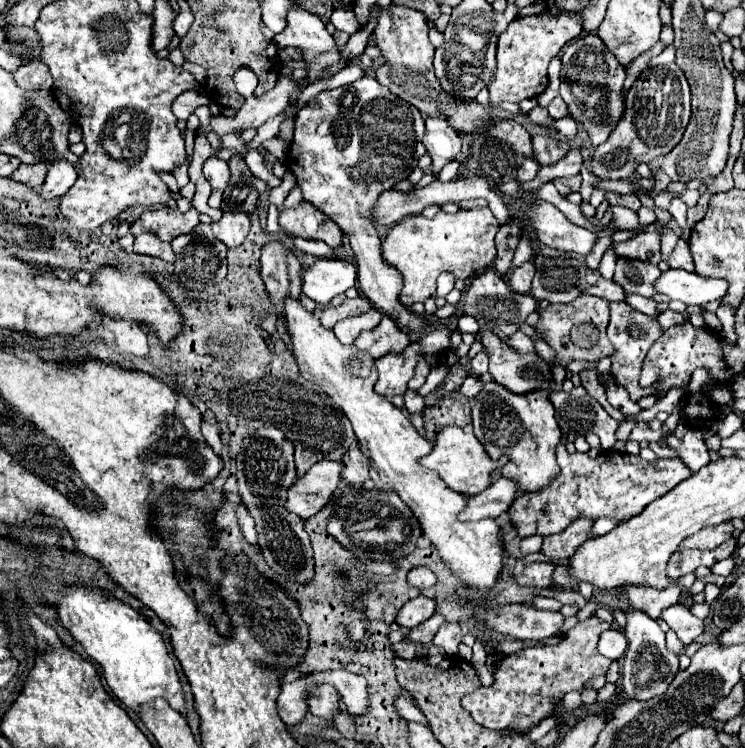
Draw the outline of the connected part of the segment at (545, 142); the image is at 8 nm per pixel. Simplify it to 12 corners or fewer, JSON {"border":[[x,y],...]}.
{"border":[[534,136],[536,160],[542,166],[562,160],[570,146],[564,138]]}

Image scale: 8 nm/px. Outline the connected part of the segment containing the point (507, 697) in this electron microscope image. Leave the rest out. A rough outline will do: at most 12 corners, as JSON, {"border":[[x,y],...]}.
{"border":[[592,616],[560,644],[506,656],[464,696],[490,730],[528,732],[566,692],[606,674],[610,624]]}

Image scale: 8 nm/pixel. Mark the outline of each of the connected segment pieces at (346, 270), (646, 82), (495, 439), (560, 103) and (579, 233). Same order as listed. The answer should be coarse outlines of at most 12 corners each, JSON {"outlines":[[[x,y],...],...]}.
{"outlines":[[[320,258],[302,276],[302,292],[320,306],[356,286],[356,266]],[[676,66],[640,74],[590,160],[624,180],[672,152],[690,122]],[[492,380],[472,404],[474,436],[520,492],[556,476],[550,390]],[[560,96],[548,104],[550,118],[568,116],[566,104]],[[538,200],[528,228],[556,250],[588,256],[596,230],[572,224],[556,206]]]}

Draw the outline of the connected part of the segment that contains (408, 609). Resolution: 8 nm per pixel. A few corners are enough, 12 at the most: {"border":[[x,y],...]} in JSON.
{"border":[[424,594],[400,608],[396,622],[414,628],[436,612],[436,600]]}

